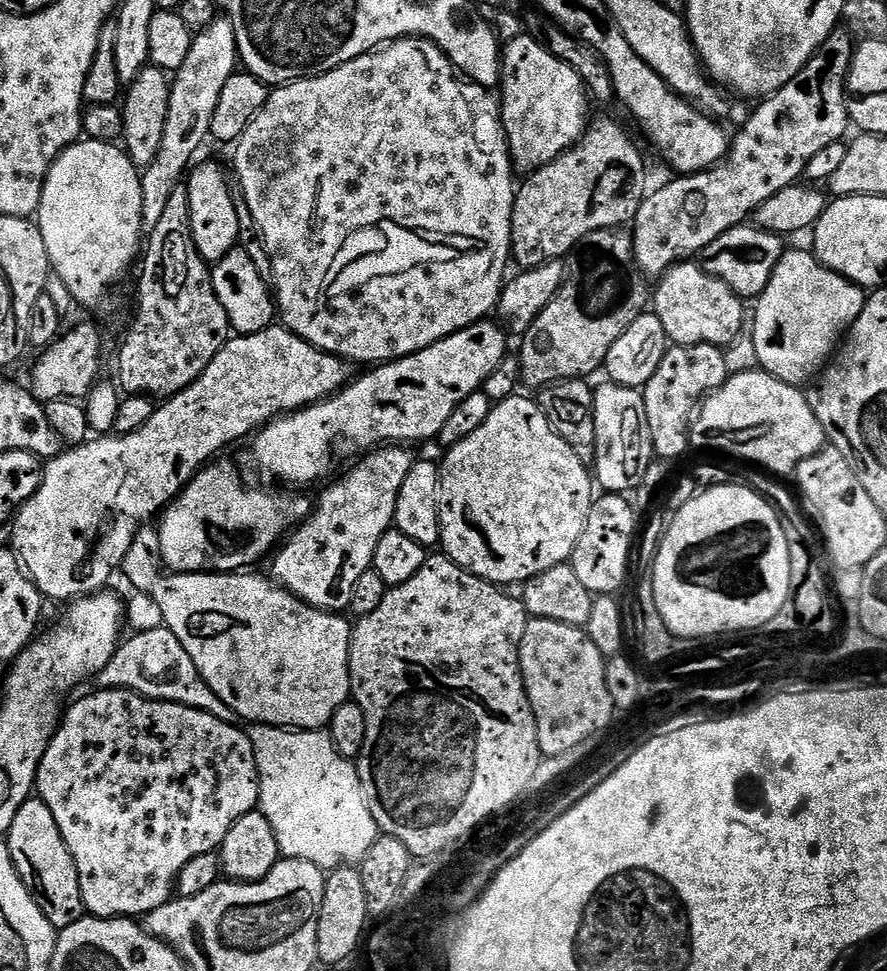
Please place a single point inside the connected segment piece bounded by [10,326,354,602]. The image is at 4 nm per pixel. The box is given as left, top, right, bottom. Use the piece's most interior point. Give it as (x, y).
(71, 536)

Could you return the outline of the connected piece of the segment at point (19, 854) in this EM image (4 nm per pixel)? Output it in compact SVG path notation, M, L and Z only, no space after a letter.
M30 798L18 806L18 814L14 814L14 822L10 822L6 843L22 882L53 928L59 930L74 926L74 922L84 919L86 909L82 898L82 882L78 882L78 866L74 866L74 854L66 850L66 842L62 842L62 830L58 830L58 822L54 822L54 814L50 814L50 806L46 806L46 802Z

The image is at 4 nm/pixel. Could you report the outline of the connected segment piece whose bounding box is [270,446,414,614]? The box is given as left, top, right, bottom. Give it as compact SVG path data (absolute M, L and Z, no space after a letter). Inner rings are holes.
M381 446L369 451L349 470L348 477L341 484L329 483L327 485L329 488L321 494L320 501L318 499L315 501L307 519L275 549L271 557L271 560L273 559L271 579L308 604L313 604L315 608L323 608L326 612L337 614L351 609L352 591L358 578L362 578L362 574L366 574L366 570L372 567L374 550L378 550L382 534L393 531L398 490L402 490L402 482L406 482L406 474L410 474L414 463L414 455L412 456L408 448L411 447Z

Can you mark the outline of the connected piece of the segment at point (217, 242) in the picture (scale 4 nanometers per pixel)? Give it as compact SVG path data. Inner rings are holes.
M208 160L205 164L197 163L187 173L186 187L190 198L190 218L188 225L192 227L194 246L203 260L215 262L226 258L230 250L237 247L240 239L238 226L238 210L234 210L232 201L233 185L228 185L228 176L215 164Z

